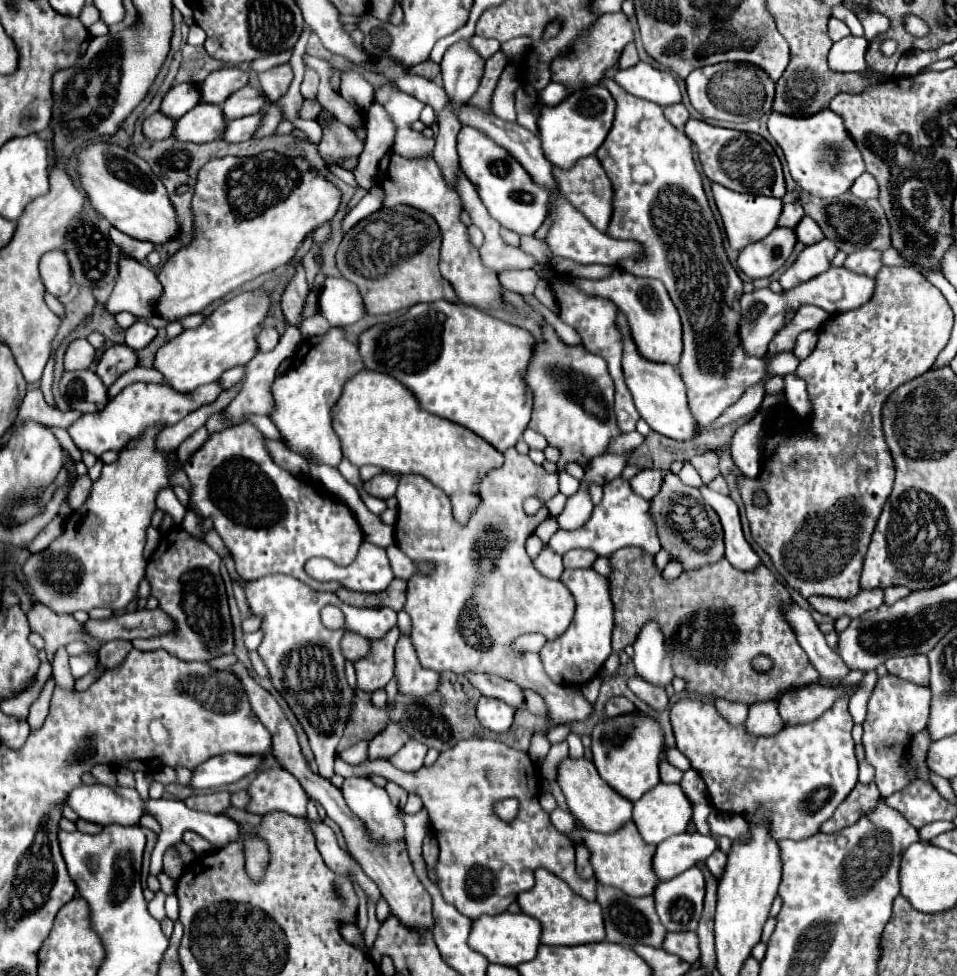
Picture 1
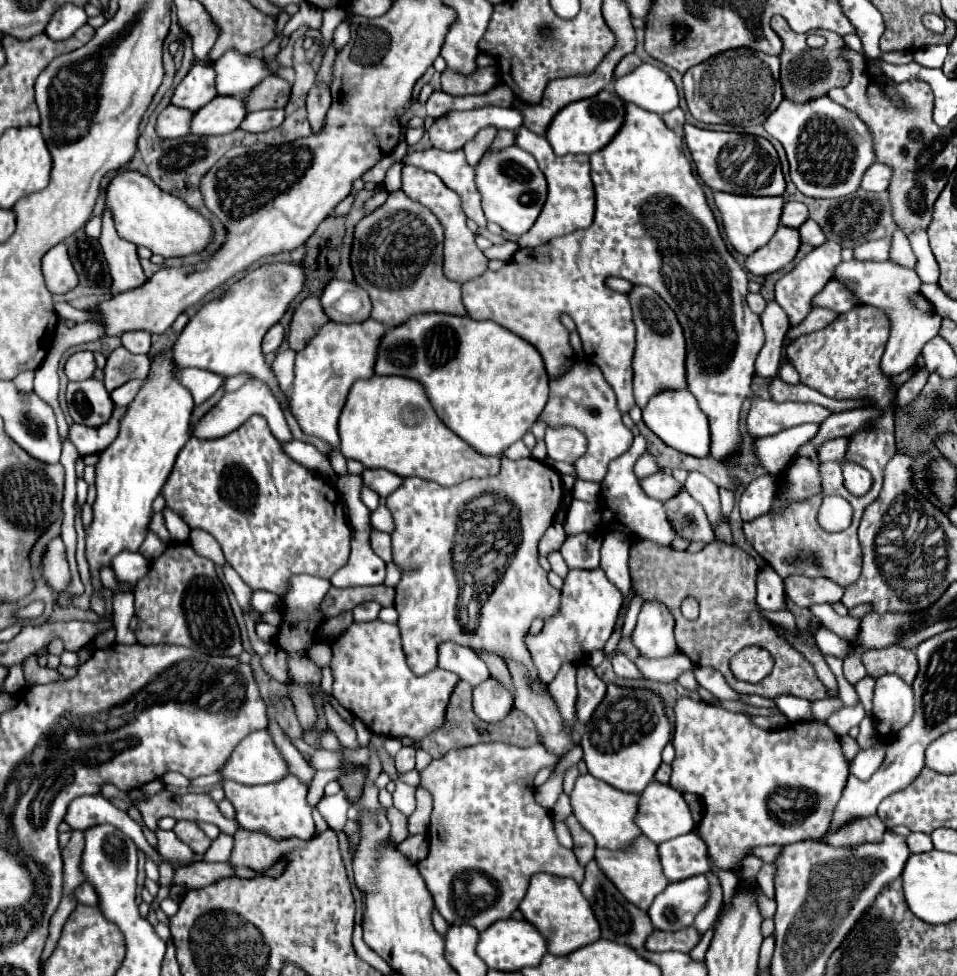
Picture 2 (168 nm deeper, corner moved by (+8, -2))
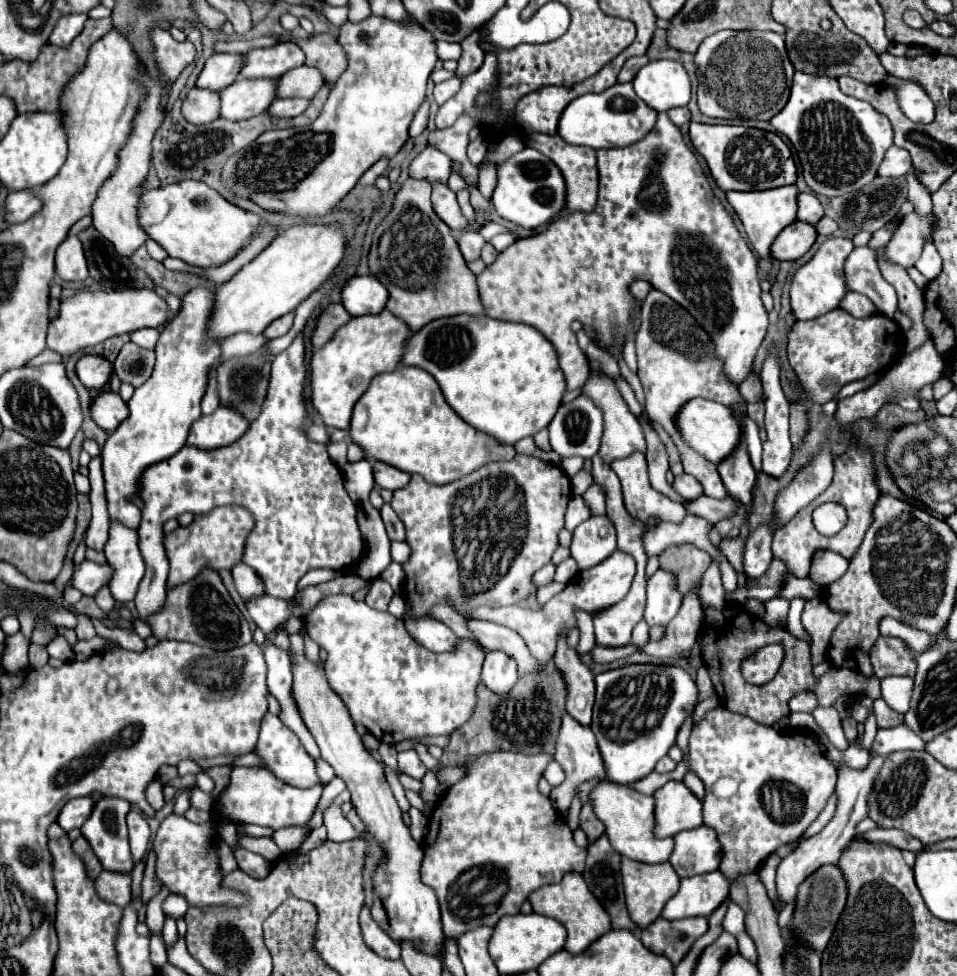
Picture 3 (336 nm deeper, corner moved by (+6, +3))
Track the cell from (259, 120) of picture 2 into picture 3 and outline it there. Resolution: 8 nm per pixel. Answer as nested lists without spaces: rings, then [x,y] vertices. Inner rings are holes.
[[[275,99],[271,107],[267,109],[267,113],[271,117],[291,119],[291,117],[301,115],[307,109],[307,105],[309,105],[309,99]]]

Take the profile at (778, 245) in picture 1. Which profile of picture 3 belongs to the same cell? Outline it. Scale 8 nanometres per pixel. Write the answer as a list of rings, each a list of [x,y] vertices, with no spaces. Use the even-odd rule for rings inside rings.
[[[793,221],[773,241],[771,255],[777,261],[795,261],[811,249],[811,245],[815,243],[815,237],[817,237],[817,231],[813,225],[803,221]]]

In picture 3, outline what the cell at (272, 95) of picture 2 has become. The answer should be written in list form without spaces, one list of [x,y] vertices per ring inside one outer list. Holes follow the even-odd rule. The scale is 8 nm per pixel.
[[[295,67],[279,77],[277,81],[277,97],[307,97],[311,99],[323,87],[323,77],[313,67]]]

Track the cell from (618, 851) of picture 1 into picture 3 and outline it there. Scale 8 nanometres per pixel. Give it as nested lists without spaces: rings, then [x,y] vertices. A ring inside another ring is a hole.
[[[621,857],[621,877],[623,877],[623,885],[625,885],[625,899],[627,899],[627,907],[631,913],[631,919],[643,929],[647,925],[651,925],[659,915],[663,905],[677,893],[679,889],[679,877],[673,871],[671,863],[639,863],[639,861],[631,861],[627,857]]]

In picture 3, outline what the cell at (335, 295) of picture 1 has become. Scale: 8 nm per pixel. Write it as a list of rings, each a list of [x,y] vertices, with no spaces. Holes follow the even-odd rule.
[[[371,275],[367,277],[351,277],[345,281],[341,289],[341,305],[347,309],[349,315],[373,315],[385,309],[387,303],[387,289]]]

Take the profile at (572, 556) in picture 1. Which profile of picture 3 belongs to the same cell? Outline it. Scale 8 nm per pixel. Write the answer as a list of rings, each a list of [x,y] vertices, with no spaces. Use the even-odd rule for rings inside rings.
[[[607,515],[589,517],[573,531],[573,541],[569,549],[579,569],[599,565],[617,549],[613,523],[607,519]]]

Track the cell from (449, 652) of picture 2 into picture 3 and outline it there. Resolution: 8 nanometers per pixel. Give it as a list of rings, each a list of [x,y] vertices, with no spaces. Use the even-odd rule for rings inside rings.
[[[433,617],[405,619],[405,627],[423,647],[433,653],[449,653],[457,649],[457,635],[445,623],[439,623]]]

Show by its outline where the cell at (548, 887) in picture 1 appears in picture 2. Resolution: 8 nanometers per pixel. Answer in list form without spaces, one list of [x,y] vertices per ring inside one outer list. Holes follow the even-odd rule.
[[[535,874],[531,878],[529,890],[519,904],[525,920],[533,922],[537,930],[547,938],[549,954],[565,956],[587,944],[593,944],[601,938],[601,930],[597,918],[591,910],[591,904],[579,890],[579,884],[573,878],[557,878],[551,874]]]

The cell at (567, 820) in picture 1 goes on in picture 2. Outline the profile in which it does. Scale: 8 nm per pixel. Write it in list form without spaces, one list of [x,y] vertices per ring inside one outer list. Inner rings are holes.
[[[557,822],[557,824],[555,824],[555,830],[557,830],[557,838],[559,838],[559,842],[561,842],[565,848],[573,848],[573,838],[571,838],[569,828],[567,828],[565,824]]]

